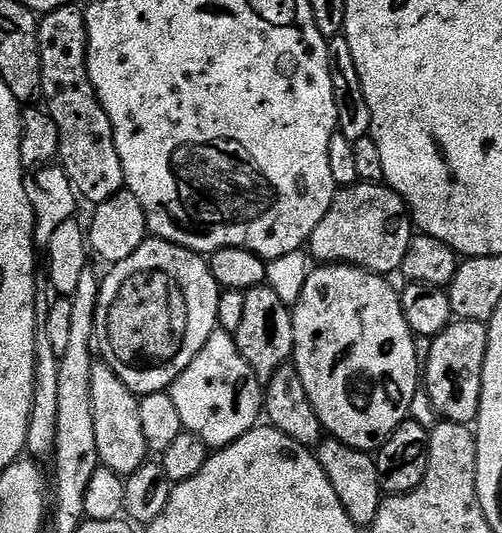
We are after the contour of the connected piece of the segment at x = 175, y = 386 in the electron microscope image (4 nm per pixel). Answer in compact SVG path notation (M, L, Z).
M217 331L206 339L202 351L194 355L190 367L174 379L170 390L178 415L184 424L185 433L198 435L209 450L225 449L234 444L242 435L257 428L265 408L265 394L262 392L261 378L242 359L233 334Z

